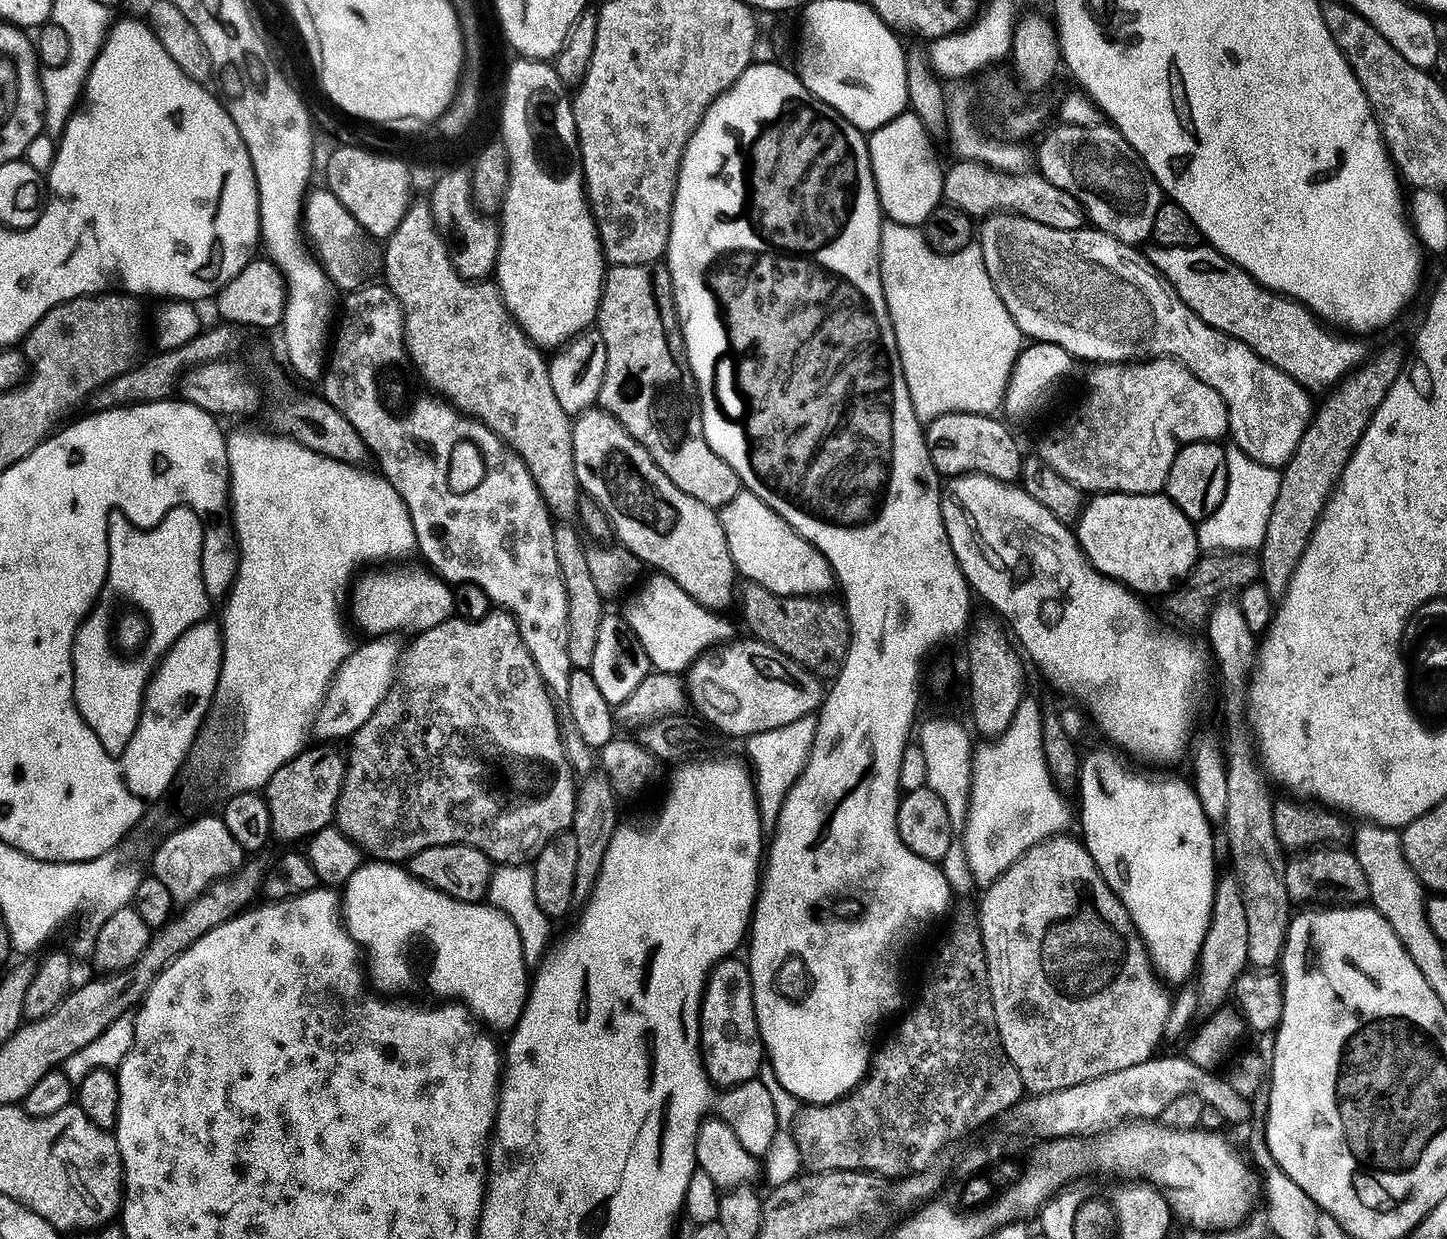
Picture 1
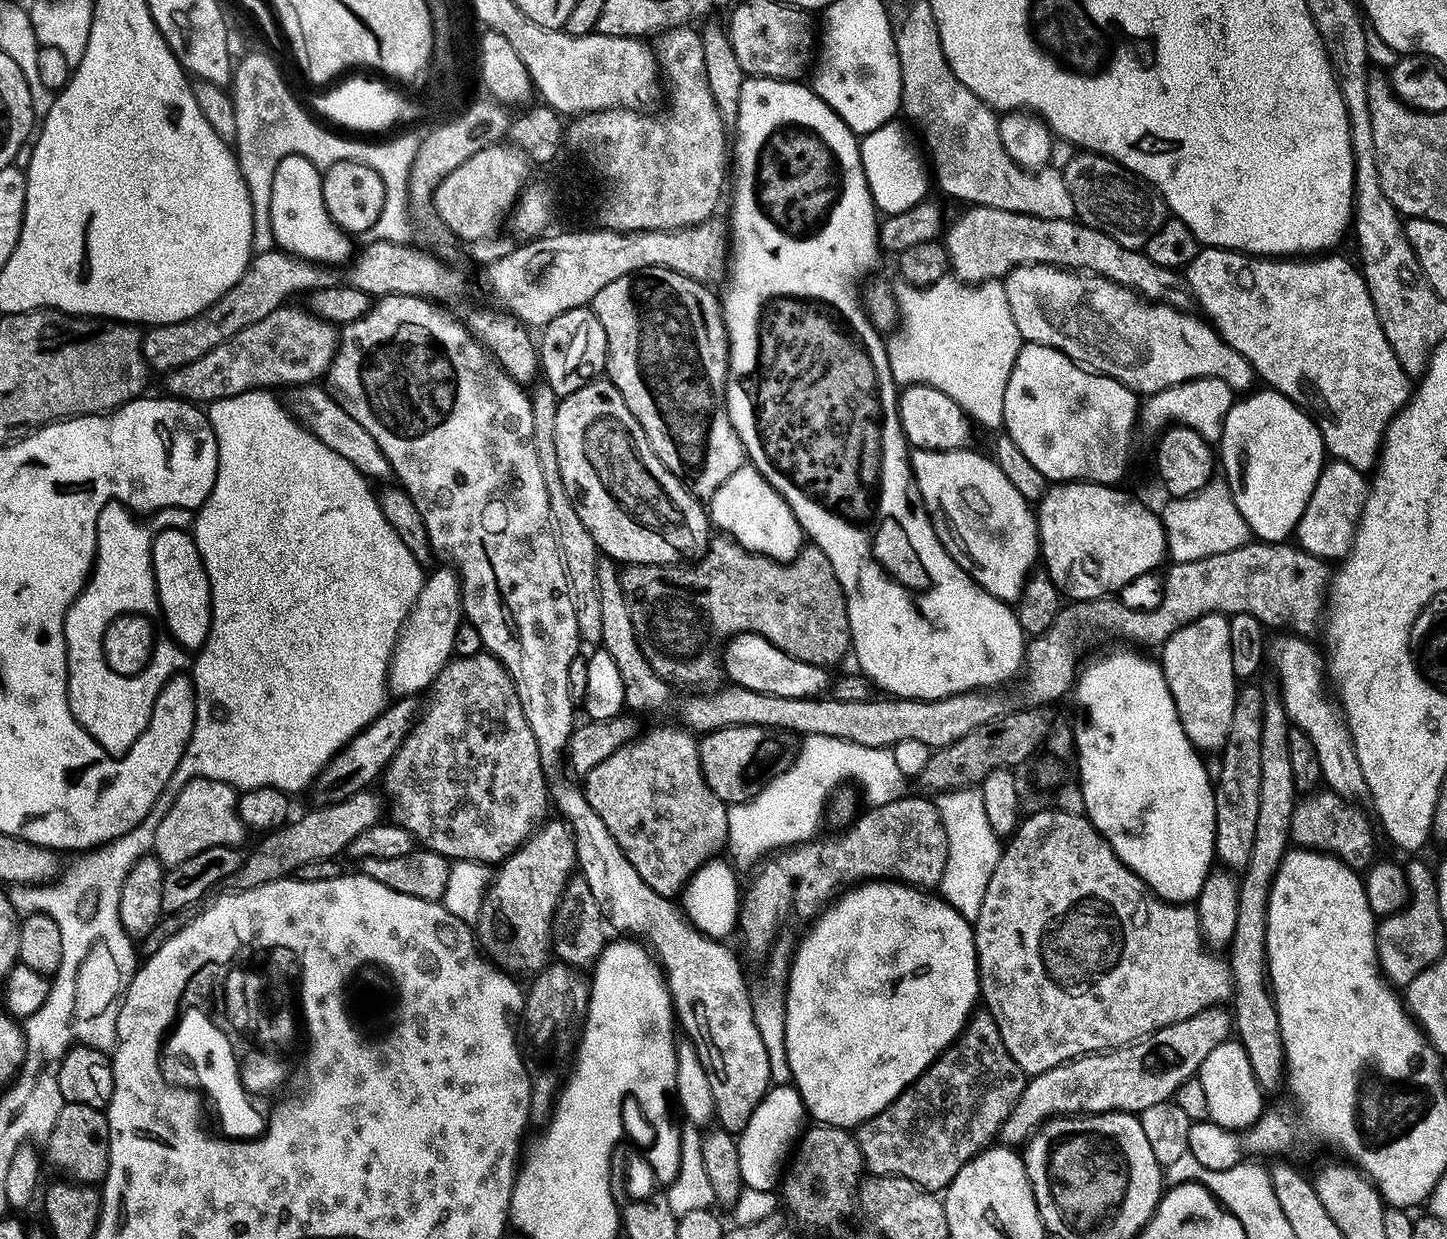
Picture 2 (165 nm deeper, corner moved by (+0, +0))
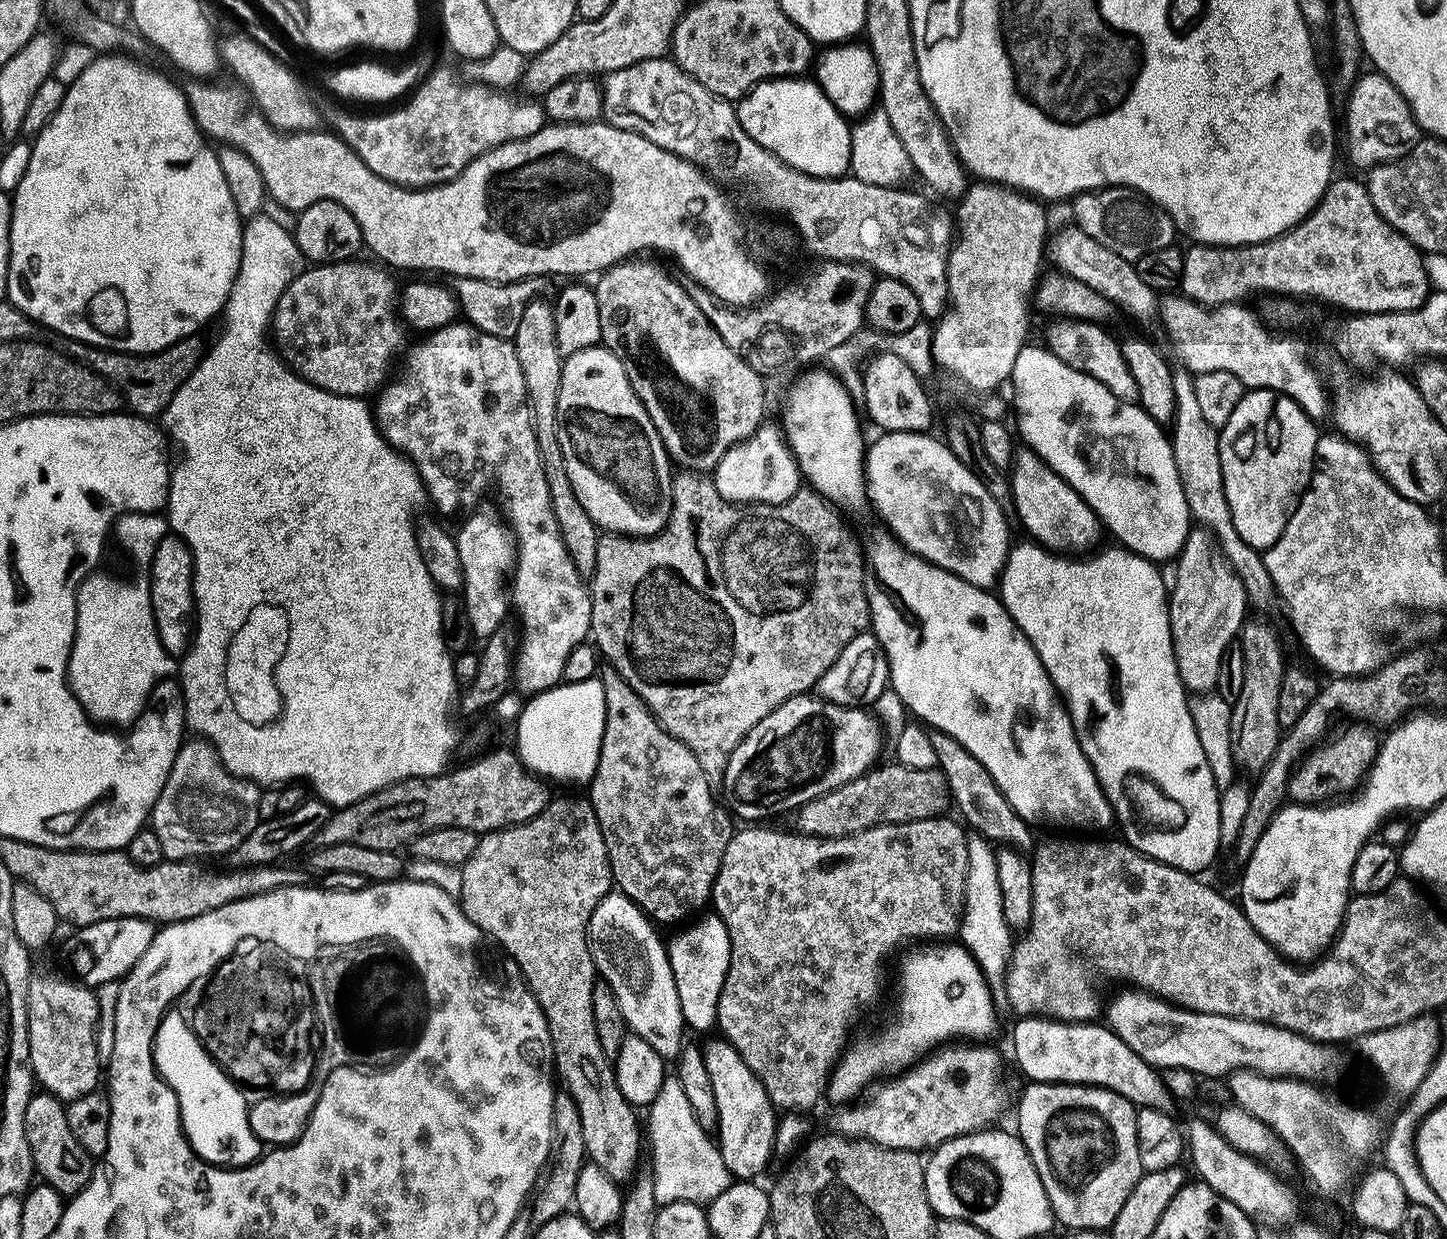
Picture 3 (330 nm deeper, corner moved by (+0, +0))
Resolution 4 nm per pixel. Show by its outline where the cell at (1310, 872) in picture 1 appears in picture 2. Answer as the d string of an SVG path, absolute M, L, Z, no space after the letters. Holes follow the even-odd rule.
M1316 790L1305 795L1297 803L1290 819L1291 843L1296 848L1306 848L1314 852L1326 852L1337 856L1355 872L1363 873L1372 867L1377 859L1376 840L1372 834L1372 824L1359 803L1348 800L1336 792Z

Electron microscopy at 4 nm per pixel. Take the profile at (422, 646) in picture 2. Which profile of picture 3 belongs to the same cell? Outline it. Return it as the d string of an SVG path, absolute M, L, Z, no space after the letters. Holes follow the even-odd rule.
M495 507L480 508L473 516L468 516L455 533L458 558L462 558L464 587L462 603L477 637L493 636L510 616L510 592L506 585L516 563L516 542L501 513Z

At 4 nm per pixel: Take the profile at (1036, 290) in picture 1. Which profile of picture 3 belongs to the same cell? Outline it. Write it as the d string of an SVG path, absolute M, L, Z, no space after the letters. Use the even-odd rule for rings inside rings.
M1060 318L1057 321L1057 324L1048 328L1048 351L1074 370L1085 372L1090 378L1102 382L1108 387L1110 394L1114 394L1119 400L1139 401L1138 386L1134 386L1134 374L1130 372L1130 366L1126 366L1126 358L1122 358L1120 340L1117 337L1112 337L1104 326L1090 320Z

